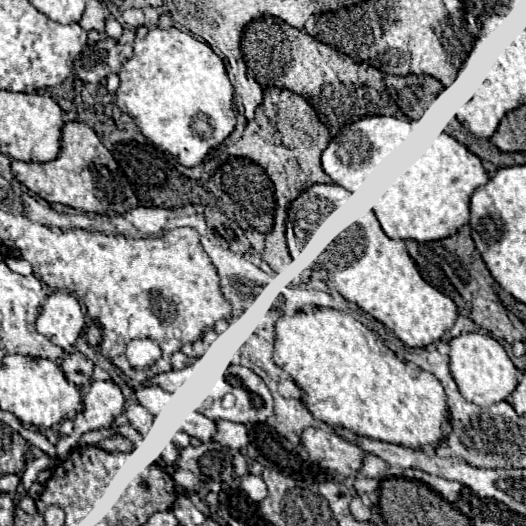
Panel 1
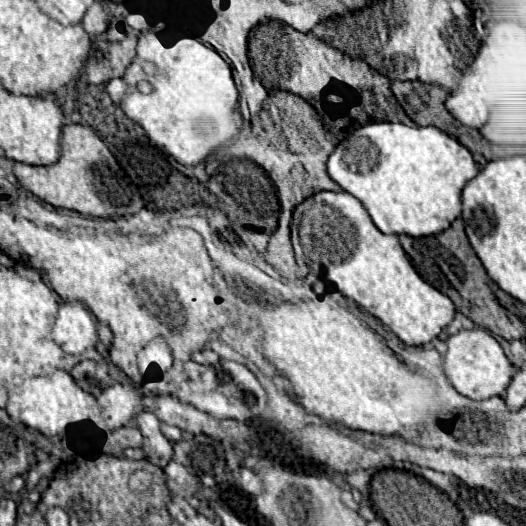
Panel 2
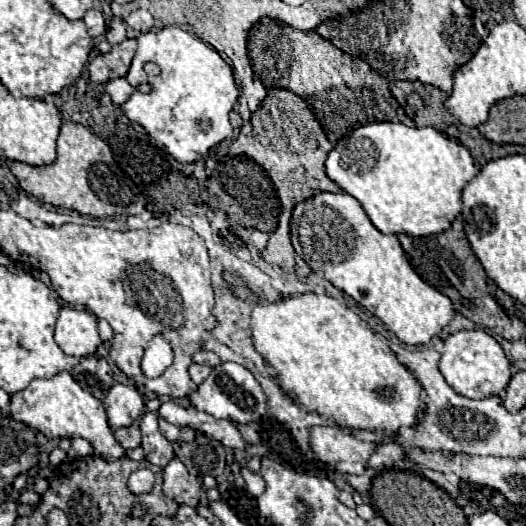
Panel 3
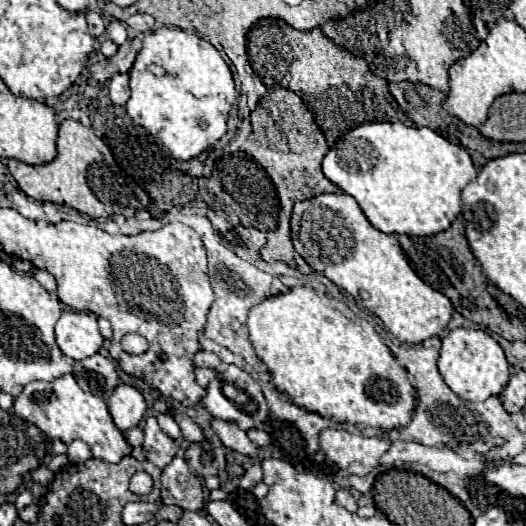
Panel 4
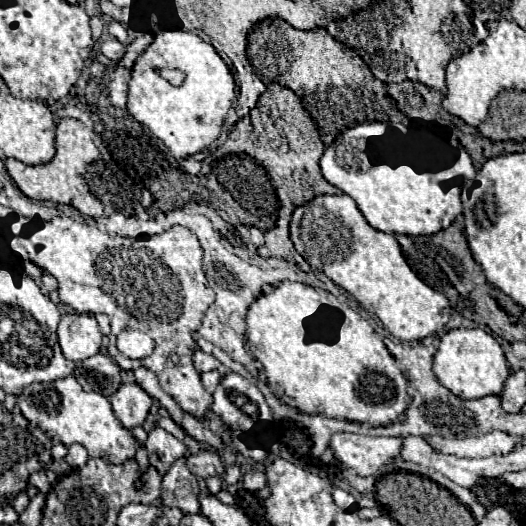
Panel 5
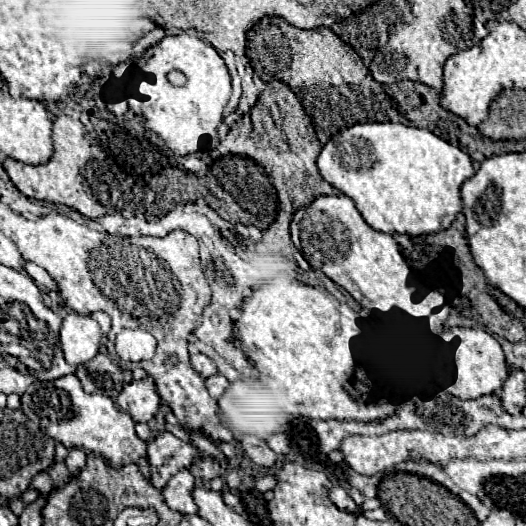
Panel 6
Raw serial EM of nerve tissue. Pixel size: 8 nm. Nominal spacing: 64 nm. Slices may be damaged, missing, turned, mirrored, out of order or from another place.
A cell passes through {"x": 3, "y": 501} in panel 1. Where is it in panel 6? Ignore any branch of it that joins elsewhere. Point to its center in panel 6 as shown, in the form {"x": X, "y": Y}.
{"x": 1, "y": 520}

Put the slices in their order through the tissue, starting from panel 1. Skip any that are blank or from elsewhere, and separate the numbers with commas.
1, 2, 3, 4, 5, 6

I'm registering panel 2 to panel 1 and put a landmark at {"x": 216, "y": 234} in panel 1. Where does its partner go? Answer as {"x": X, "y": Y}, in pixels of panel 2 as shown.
{"x": 219, "y": 236}

